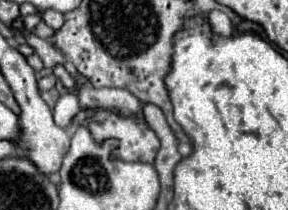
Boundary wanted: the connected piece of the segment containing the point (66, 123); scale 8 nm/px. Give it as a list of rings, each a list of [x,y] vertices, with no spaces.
[[[66,92],[58,98],[56,102],[56,108],[54,108],[54,122],[60,126],[60,128],[70,128],[72,126],[72,118],[78,114],[80,110],[80,104],[78,104],[78,98],[76,94],[72,92]]]

